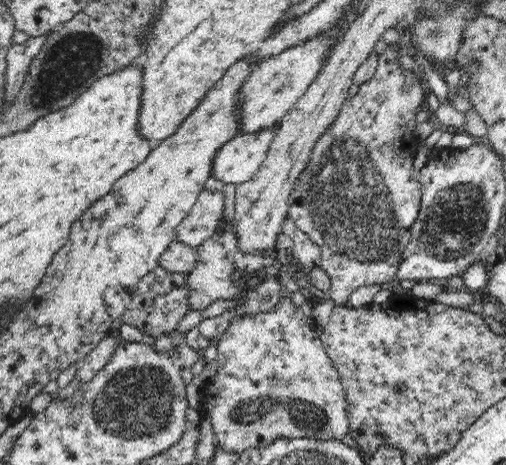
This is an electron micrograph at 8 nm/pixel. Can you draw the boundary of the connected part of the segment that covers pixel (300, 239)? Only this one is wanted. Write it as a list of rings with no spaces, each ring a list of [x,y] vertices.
[[[288,217],[283,226],[283,235],[291,238],[290,254],[299,258],[301,263],[311,268],[323,266],[323,252],[314,244],[301,229]]]

